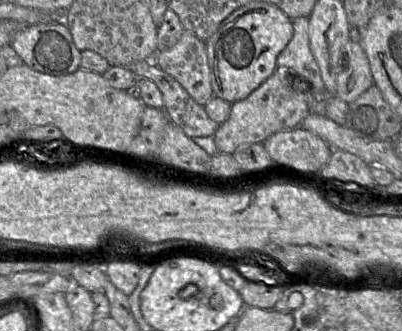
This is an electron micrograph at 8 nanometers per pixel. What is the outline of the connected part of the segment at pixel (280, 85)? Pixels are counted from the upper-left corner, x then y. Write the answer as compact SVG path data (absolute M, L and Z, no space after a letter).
M277 67L246 99L232 104L229 117L213 135L219 153L233 154L241 147L263 143L274 133L299 127L311 113L311 85L306 93L295 91L288 83L288 70L287 67Z

